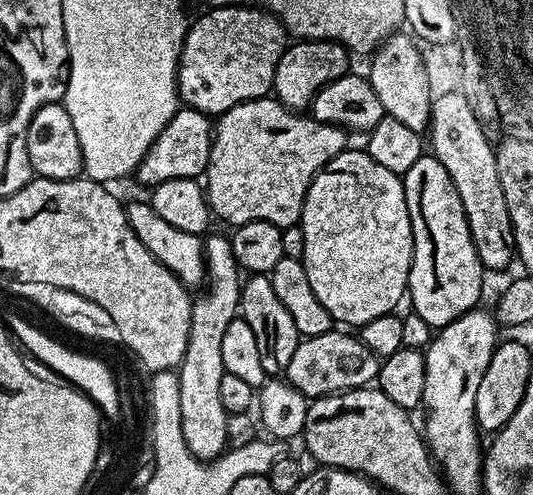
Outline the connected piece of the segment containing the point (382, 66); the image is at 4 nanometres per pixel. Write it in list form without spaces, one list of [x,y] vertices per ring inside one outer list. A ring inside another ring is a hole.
[[[396,33],[383,42],[370,56],[371,72],[369,78],[373,93],[377,93],[383,106],[384,115],[401,121],[409,129],[420,133],[426,132],[431,125],[431,104],[433,94],[430,89],[428,74],[425,73],[425,61],[422,50],[410,34]]]

